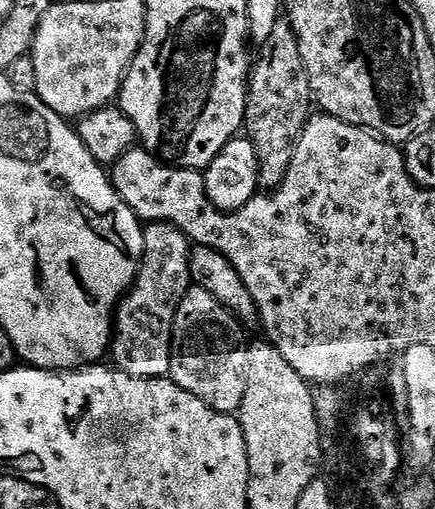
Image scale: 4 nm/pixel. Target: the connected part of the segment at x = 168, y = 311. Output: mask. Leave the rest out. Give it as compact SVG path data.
M153 222L143 227L143 246L144 255L139 255L136 278L128 293L121 297L114 315L110 362L115 369L134 378L166 378L172 355L174 316L190 282L190 243L175 226Z

